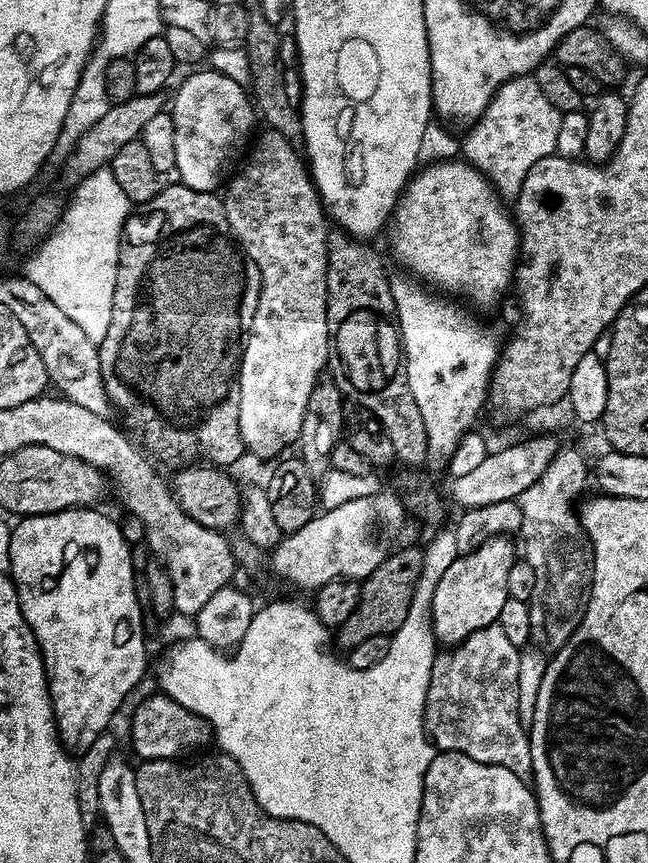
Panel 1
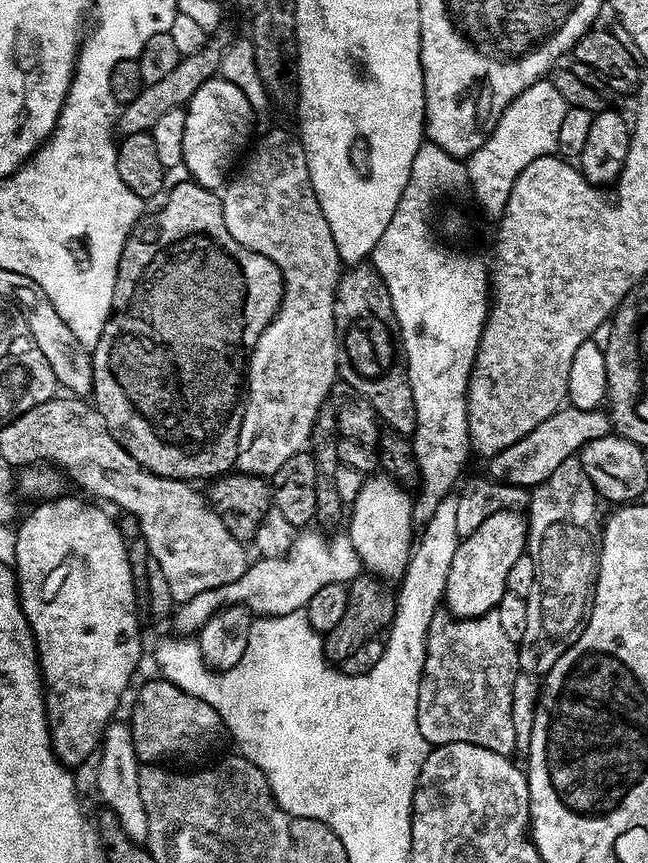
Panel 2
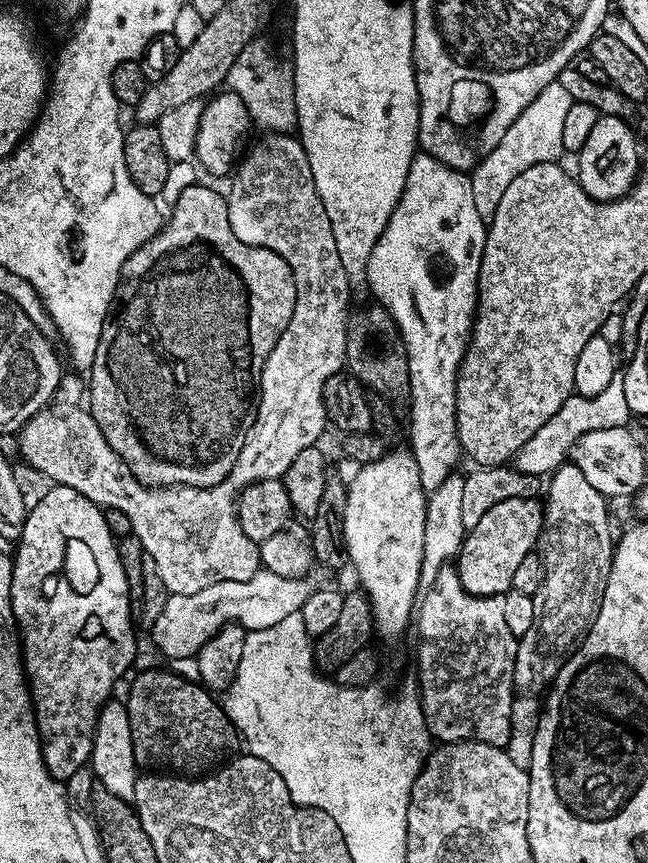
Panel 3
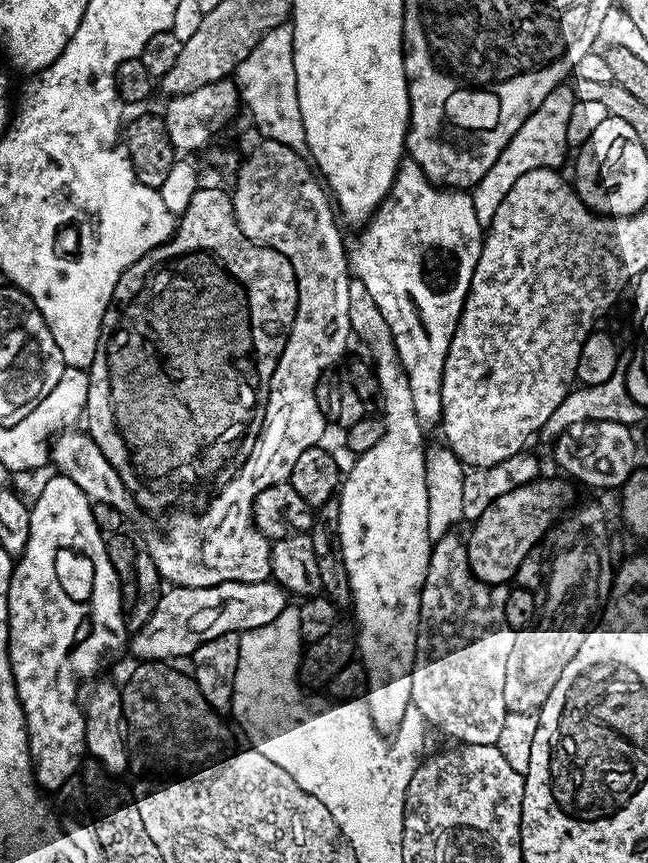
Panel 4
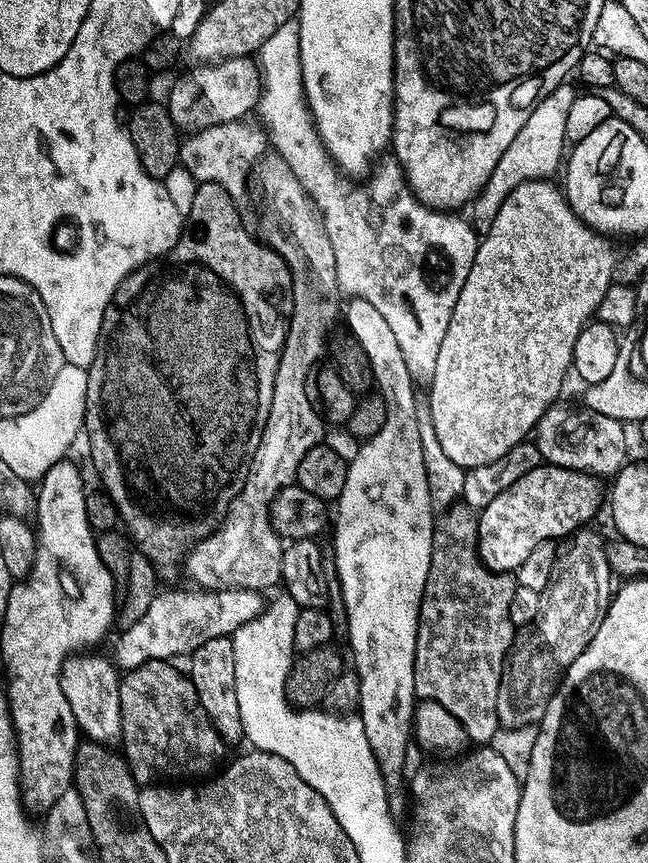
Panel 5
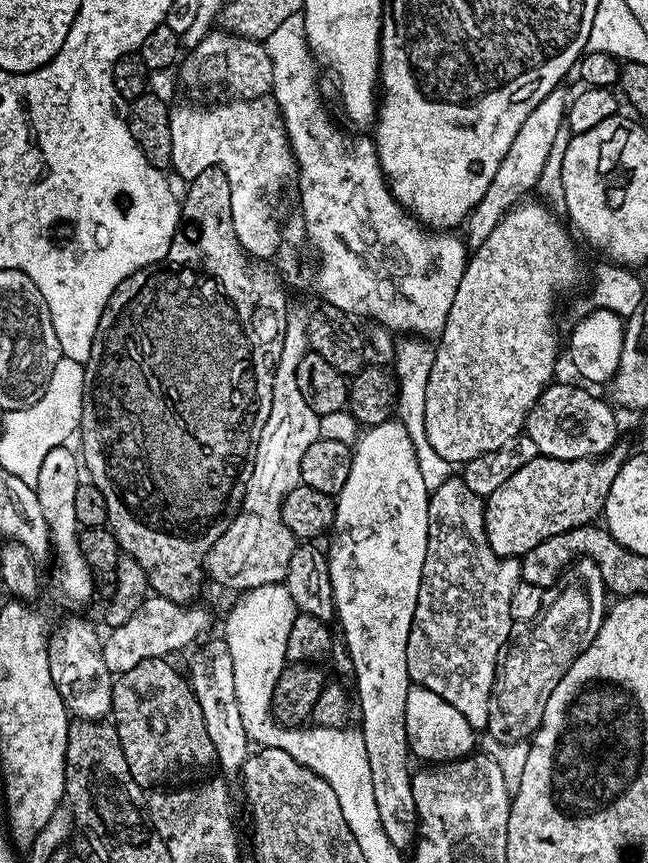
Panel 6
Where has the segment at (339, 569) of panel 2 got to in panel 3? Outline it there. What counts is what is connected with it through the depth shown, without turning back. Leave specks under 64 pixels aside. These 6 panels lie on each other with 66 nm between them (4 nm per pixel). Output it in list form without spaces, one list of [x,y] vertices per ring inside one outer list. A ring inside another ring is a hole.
[[[261,570],[254,578],[246,578],[246,582],[214,582],[214,586],[206,586],[206,590],[198,590],[195,594],[169,595],[162,614],[152,626],[150,637],[157,650],[172,660],[195,657],[200,647],[227,624],[241,624],[254,632],[278,626],[282,618],[299,612],[302,602],[306,602],[313,592],[313,585],[308,582],[304,578],[282,578],[282,574]]]

